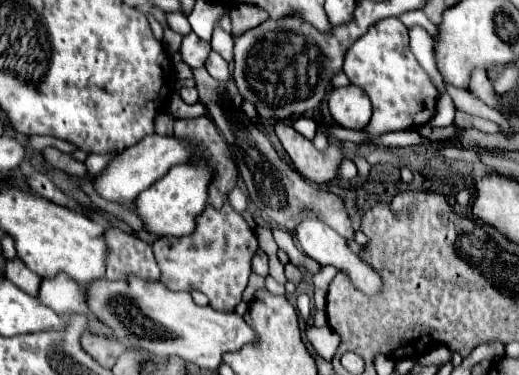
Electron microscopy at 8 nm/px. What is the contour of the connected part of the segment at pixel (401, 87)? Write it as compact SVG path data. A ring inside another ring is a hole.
M383 19L371 25L369 31L347 51L343 71L373 103L373 117L365 129L371 135L411 129L431 121L435 115L441 93L411 53L407 27L399 19Z

